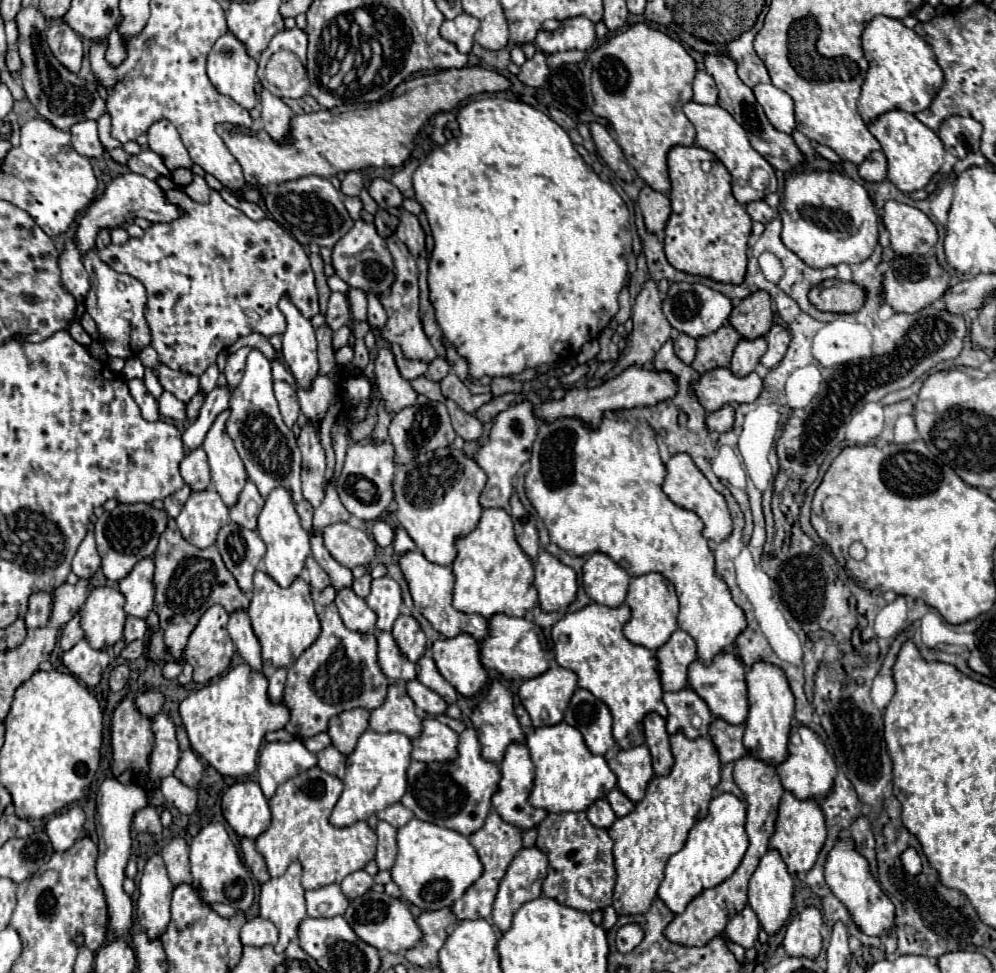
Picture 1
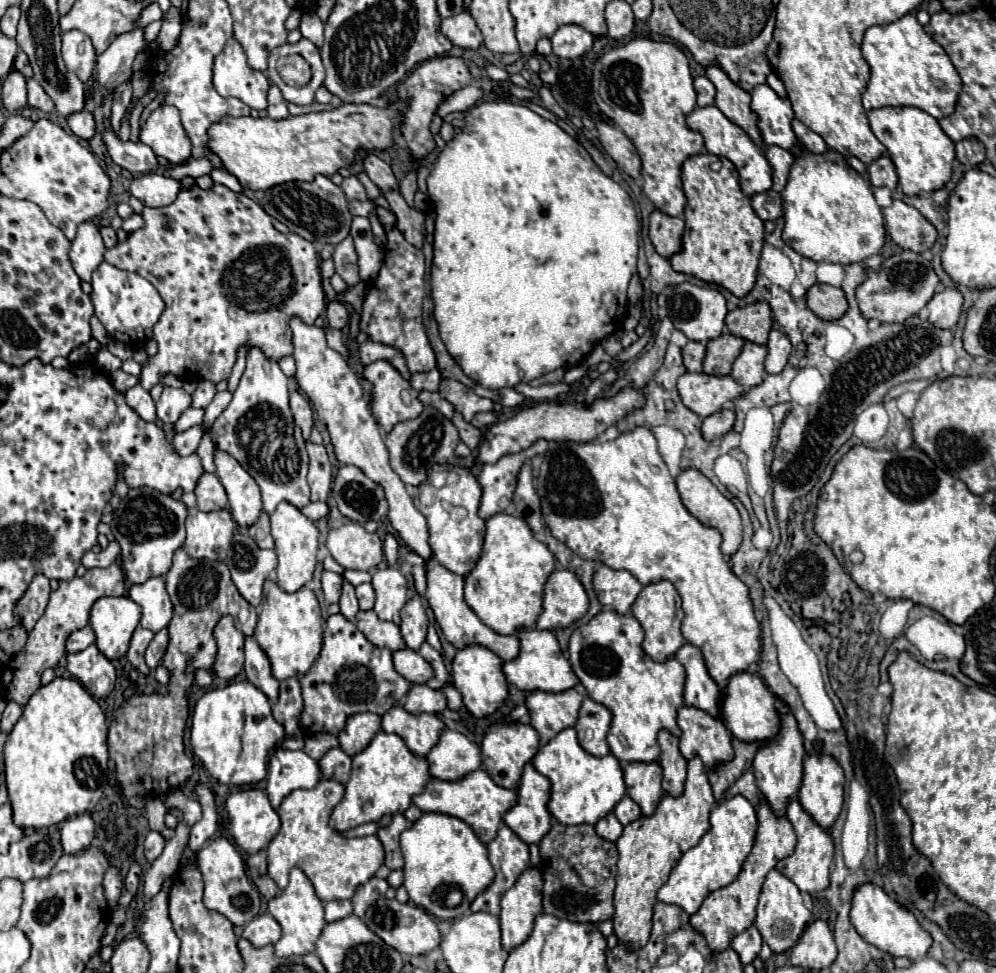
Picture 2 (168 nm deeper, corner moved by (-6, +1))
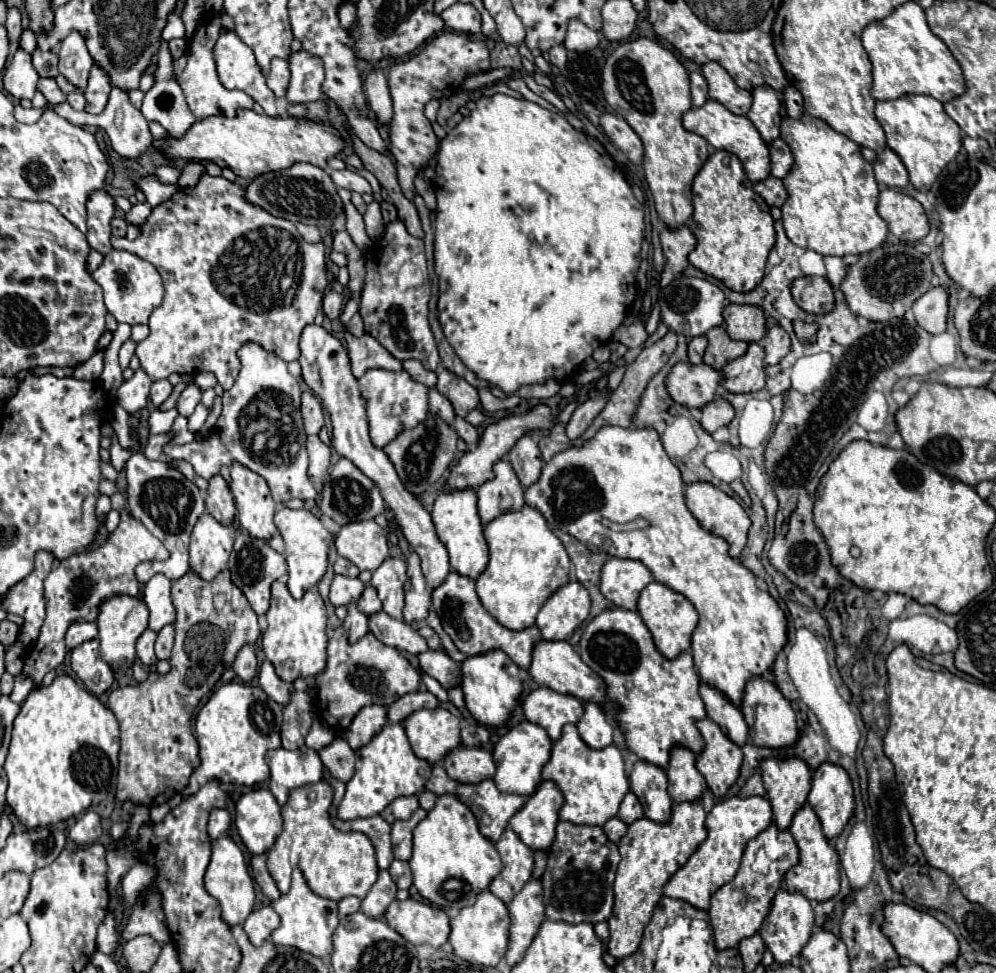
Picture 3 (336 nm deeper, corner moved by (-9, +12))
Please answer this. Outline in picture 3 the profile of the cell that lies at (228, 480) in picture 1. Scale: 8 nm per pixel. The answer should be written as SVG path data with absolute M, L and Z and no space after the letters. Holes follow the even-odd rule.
M233 463L231 467L231 493L237 505L237 521L251 537L269 541L277 527L273 523L277 503L271 499L267 481L251 469Z

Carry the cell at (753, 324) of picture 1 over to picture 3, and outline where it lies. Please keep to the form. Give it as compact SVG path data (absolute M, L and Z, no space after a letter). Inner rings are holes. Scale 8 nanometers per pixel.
M729 303L723 309L723 319L729 337L735 341L759 343L765 335L765 313L761 307Z

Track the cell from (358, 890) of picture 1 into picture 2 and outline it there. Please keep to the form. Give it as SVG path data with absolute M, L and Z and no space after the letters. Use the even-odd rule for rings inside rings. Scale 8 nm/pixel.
M370 878L368 882L360 884L352 896L352 906L354 906L354 914L362 916L366 912L366 908L370 904L374 904L384 892L388 890L388 882L382 878Z

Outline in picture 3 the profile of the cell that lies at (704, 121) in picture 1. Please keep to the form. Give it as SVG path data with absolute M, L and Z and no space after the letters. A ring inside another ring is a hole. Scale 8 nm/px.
M709 99L705 105L693 107L683 115L683 127L685 127L685 131L697 133L703 139L707 139L707 143L711 143L715 149L735 153L741 159L741 163L745 167L745 173L753 183L763 181L763 179L769 177L769 149L767 149L767 143L761 139L759 131L755 129L755 125L747 117L735 115L725 105Z

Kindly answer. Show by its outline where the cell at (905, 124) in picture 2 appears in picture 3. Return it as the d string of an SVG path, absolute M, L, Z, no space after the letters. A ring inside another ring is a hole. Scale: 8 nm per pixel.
M905 95L895 101L877 101L875 117L887 135L887 147L893 149L907 167L913 187L931 187L961 149L963 133L959 125L945 113L943 105L929 95Z

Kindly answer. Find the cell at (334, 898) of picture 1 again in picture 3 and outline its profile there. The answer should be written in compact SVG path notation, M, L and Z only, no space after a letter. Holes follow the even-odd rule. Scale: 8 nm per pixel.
M345 897L345 899L339 901L339 915L347 917L347 915L359 911L359 907L361 907L361 899L357 899L357 897Z

